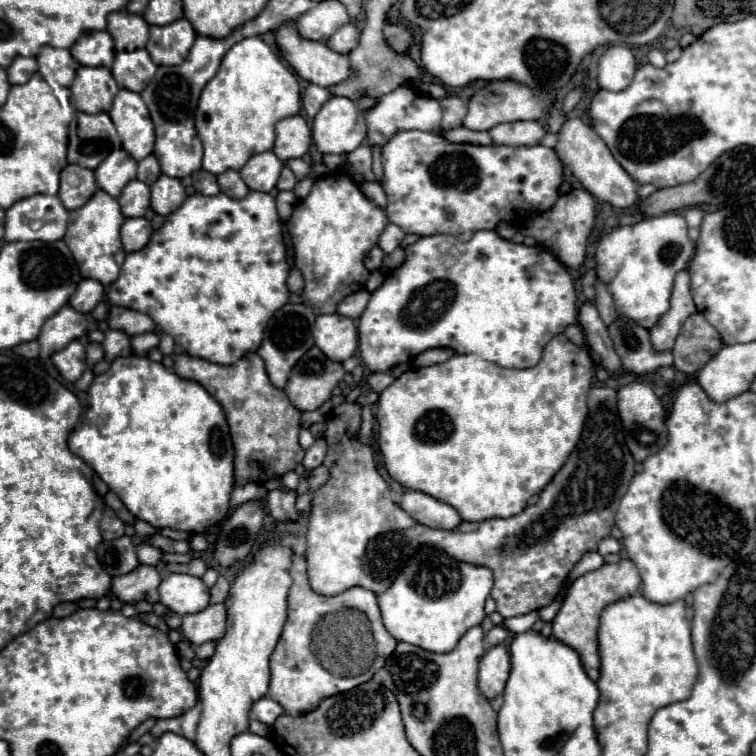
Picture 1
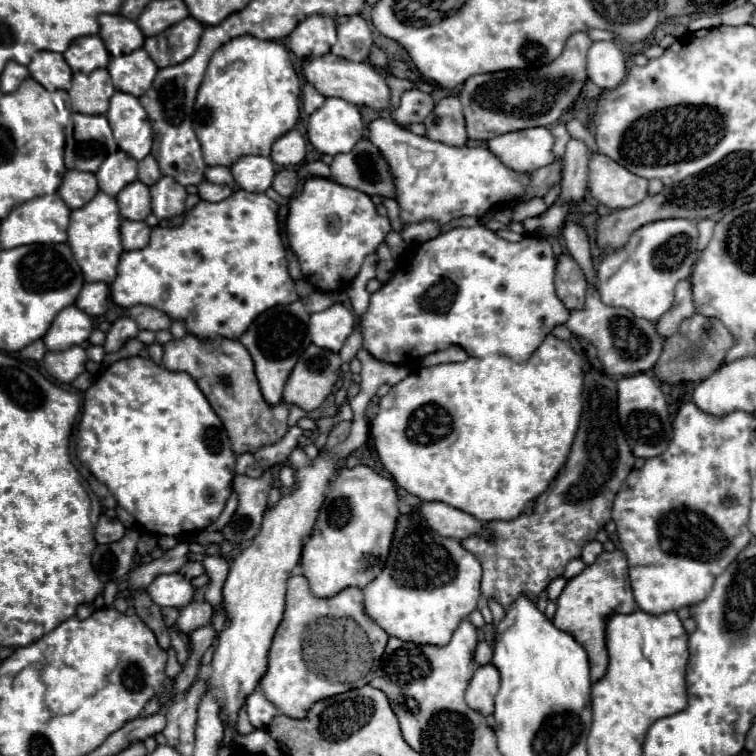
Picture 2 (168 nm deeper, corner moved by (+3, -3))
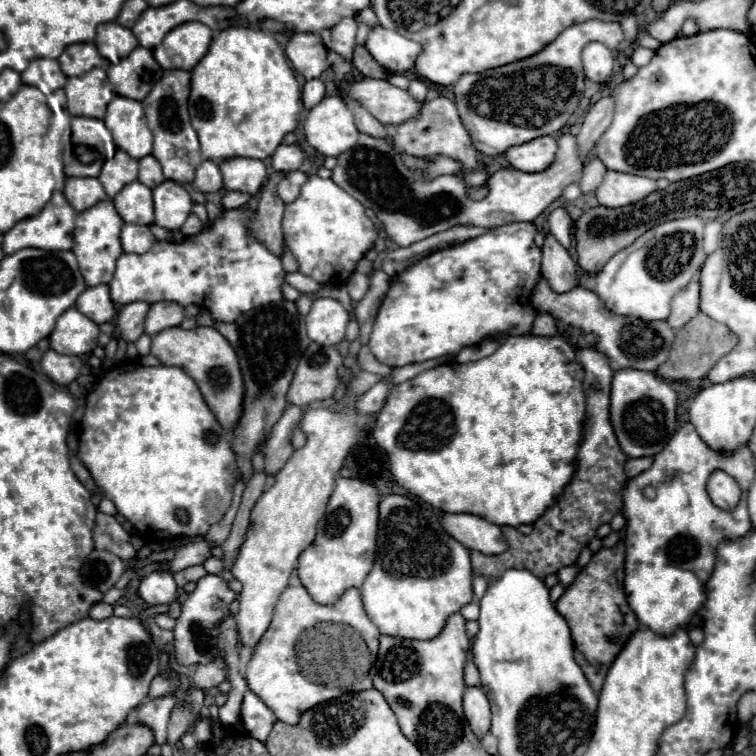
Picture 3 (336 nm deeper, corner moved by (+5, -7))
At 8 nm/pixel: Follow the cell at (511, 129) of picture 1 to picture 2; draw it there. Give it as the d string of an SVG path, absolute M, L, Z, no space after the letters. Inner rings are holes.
M526 128L488 140L488 148L512 170L534 172L554 162L554 138L548 128Z

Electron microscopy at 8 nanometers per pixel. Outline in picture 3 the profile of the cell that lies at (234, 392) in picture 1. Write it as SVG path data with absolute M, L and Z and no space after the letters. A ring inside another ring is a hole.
M180 326L164 328L164 332L158 332L156 336L152 336L150 352L164 366L178 366L188 376L192 376L208 408L214 412L222 428L226 430L234 428L234 422L240 418L240 412L242 412L244 382L236 360L236 352L232 352L232 346L228 344L228 340L224 340L224 336L220 336L220 332L216 332L216 328L212 326L200 326L196 330L184 330Z

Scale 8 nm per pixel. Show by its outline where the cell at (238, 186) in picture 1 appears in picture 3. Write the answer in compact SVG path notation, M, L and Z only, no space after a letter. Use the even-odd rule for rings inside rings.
M204 160L204 162L196 168L192 186L194 186L194 190L206 192L206 194L208 194L208 192L218 192L218 190L222 188L222 174L220 174L218 164L212 162L212 160Z

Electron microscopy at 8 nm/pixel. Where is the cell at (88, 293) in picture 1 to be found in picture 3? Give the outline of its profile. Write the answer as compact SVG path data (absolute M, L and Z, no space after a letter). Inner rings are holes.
M100 284L100 286L94 286L94 288L86 288L78 296L76 308L80 312L84 312L84 316L88 316L90 320L94 320L96 324L110 322L116 316L116 306L110 300L108 284Z

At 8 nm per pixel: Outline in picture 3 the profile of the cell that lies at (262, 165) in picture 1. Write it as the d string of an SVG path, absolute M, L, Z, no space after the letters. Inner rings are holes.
M228 158L222 160L218 168L222 172L226 190L258 194L260 186L268 180L264 162L254 158Z

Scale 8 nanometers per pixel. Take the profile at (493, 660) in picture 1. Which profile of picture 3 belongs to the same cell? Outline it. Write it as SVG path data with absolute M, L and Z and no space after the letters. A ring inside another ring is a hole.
M480 686L466 688L464 692L464 716L472 732L482 738L490 730L490 704Z

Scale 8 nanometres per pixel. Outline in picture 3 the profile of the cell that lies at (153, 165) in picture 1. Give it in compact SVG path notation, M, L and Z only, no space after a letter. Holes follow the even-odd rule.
M144 156L138 160L140 162L140 174L138 180L142 184L146 184L148 188L156 188L156 184L164 182L164 174L162 174L162 166L154 156Z

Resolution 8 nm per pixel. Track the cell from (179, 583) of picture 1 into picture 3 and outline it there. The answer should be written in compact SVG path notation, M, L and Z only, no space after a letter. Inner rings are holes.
M156 570L140 580L138 594L146 604L162 606L162 604L172 604L176 600L178 586L176 586L170 572Z

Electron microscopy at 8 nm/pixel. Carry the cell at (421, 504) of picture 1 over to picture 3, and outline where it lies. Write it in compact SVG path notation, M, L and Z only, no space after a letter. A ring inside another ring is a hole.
M444 514L444 530L468 550L478 550L486 556L502 554L508 550L502 528L474 514Z

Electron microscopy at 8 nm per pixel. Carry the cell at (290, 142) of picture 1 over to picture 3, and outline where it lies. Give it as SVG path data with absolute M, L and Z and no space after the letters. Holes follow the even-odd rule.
M280 144L272 156L272 166L278 172L292 172L302 166L302 160L304 160L302 148L298 148L296 144L292 144L292 146Z

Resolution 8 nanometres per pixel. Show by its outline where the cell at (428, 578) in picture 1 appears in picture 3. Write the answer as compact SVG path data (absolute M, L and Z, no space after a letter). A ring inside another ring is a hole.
M384 496L378 512L376 560L360 588L364 610L382 634L416 640L436 638L448 616L472 602L470 552L444 532L444 512L418 498Z

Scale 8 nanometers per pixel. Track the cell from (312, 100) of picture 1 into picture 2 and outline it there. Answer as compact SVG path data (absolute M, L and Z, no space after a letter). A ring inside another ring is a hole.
M306 84L302 88L302 104L304 104L304 112L312 114L316 108L320 108L324 104L324 96L320 92L316 92L316 88L312 84Z

